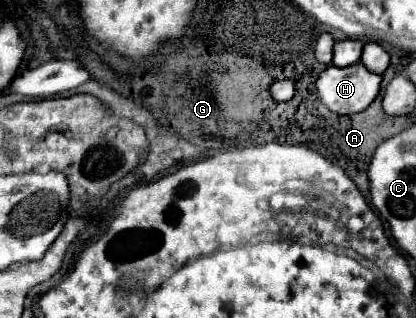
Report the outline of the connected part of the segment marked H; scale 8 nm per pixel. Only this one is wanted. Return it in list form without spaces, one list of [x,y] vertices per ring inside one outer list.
[[[361,62],[337,68],[327,66],[317,78],[317,94],[323,104],[337,114],[353,114],[365,110],[379,94],[381,76],[369,72]]]

